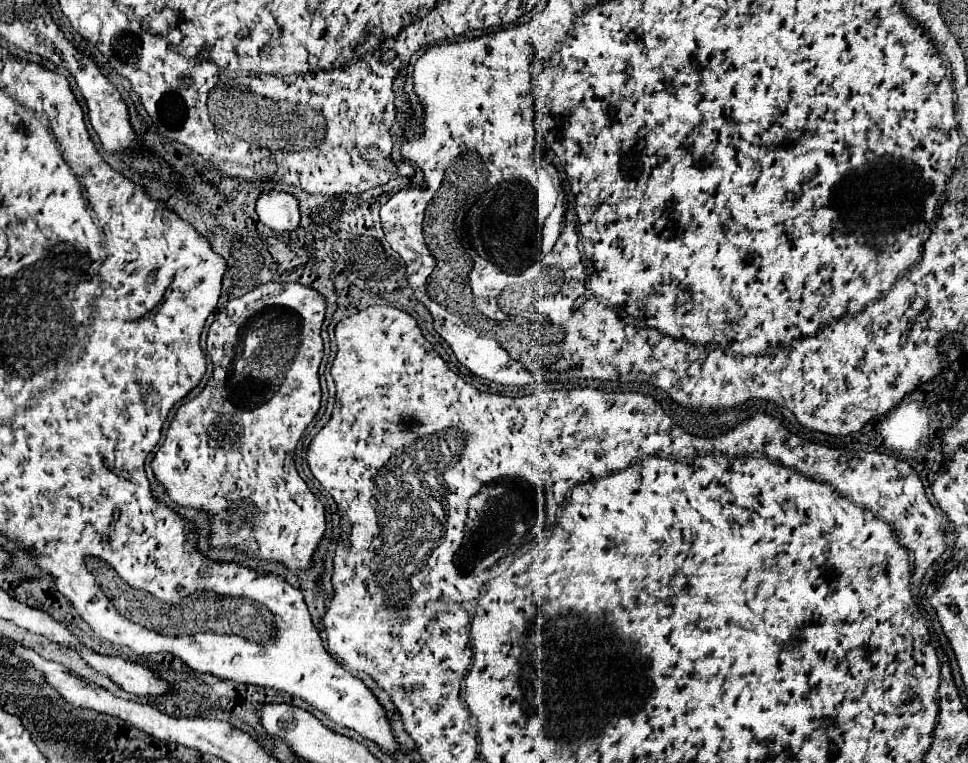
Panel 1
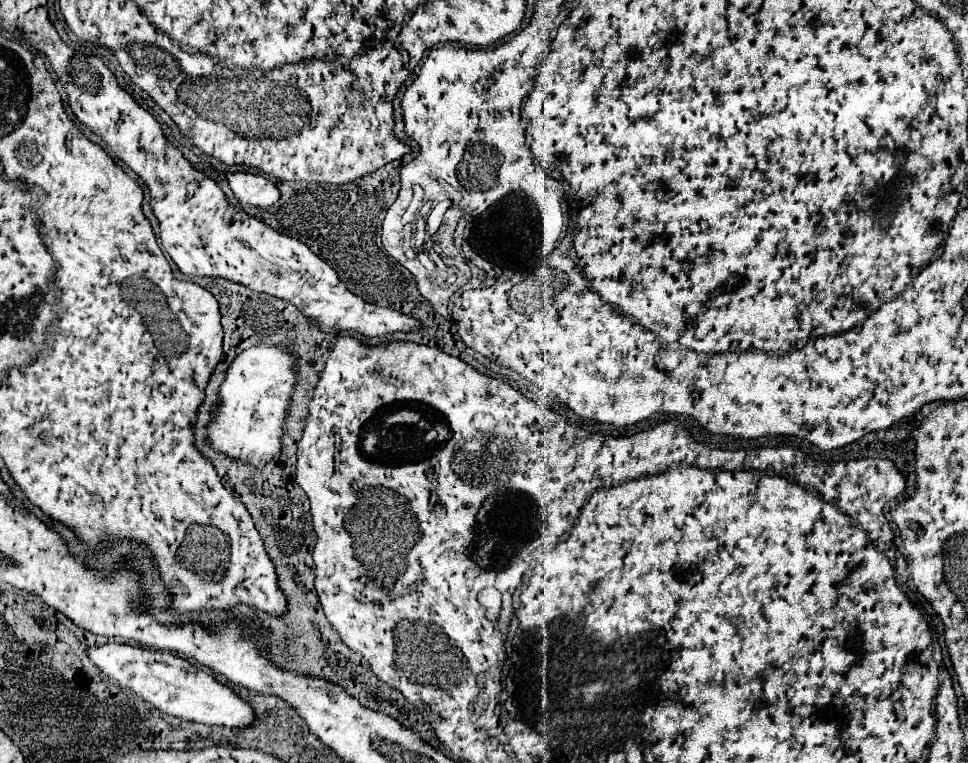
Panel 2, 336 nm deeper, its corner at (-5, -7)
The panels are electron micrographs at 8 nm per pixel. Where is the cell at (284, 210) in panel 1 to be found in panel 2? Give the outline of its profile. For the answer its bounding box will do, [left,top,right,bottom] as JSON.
[224,171,278,207]

